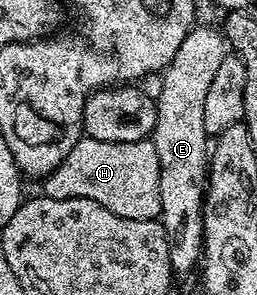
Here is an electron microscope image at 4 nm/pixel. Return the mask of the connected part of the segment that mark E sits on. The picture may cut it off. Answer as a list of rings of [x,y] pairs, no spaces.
[[[196,26],[191,29],[185,42],[177,46],[177,54],[173,54],[169,66],[161,73],[163,81],[159,84],[155,102],[157,122],[153,139],[157,146],[157,162],[161,166],[159,220],[167,231],[171,243],[171,271],[176,277],[187,276],[194,268],[196,271],[197,265],[203,258],[203,202],[209,179],[209,137],[205,130],[205,97],[209,95],[209,86],[227,55],[229,55],[229,45],[218,27]]]

